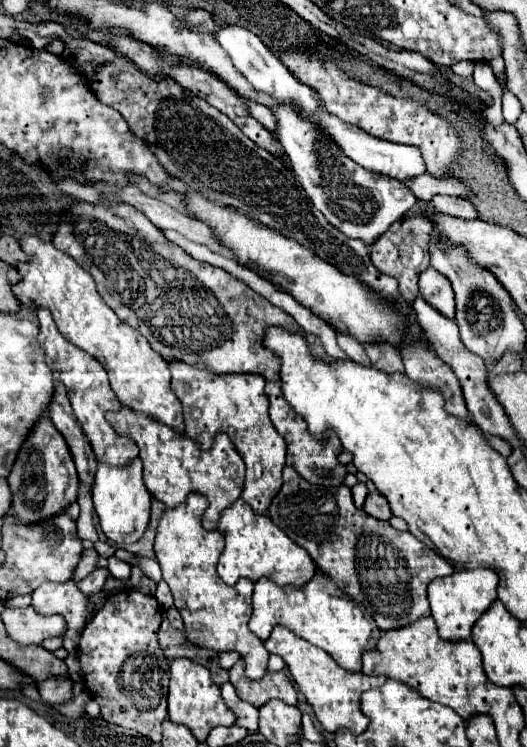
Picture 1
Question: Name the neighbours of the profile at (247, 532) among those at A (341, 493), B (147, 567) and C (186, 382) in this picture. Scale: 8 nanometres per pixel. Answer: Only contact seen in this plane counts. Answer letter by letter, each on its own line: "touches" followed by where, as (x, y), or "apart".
A: touches (292, 539)
B: apart
C: touches (251, 506)

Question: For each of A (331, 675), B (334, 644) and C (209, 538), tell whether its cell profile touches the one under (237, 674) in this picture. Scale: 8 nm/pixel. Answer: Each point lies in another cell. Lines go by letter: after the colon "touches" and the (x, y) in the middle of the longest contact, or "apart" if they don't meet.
A: touches (291, 679)
B: apart
C: touches (245, 672)

